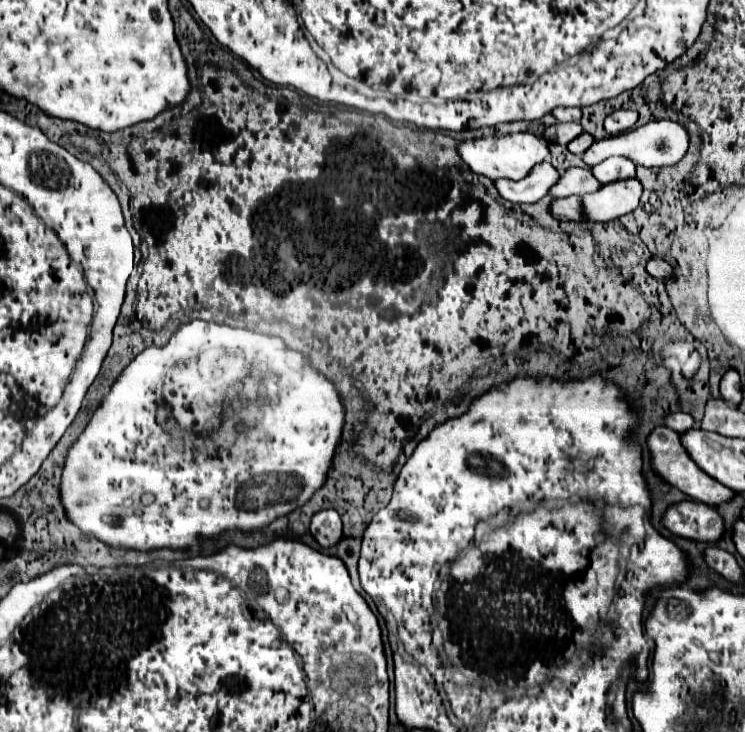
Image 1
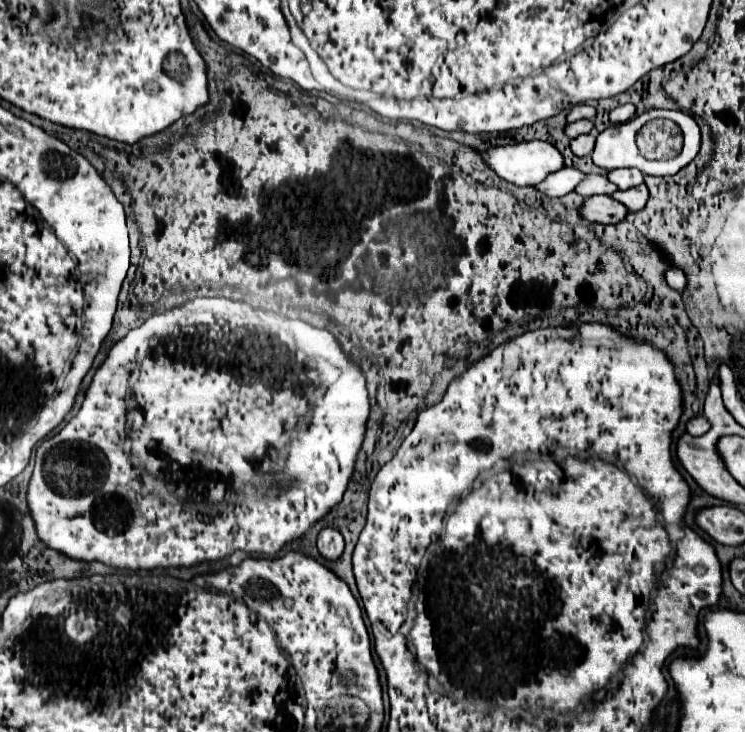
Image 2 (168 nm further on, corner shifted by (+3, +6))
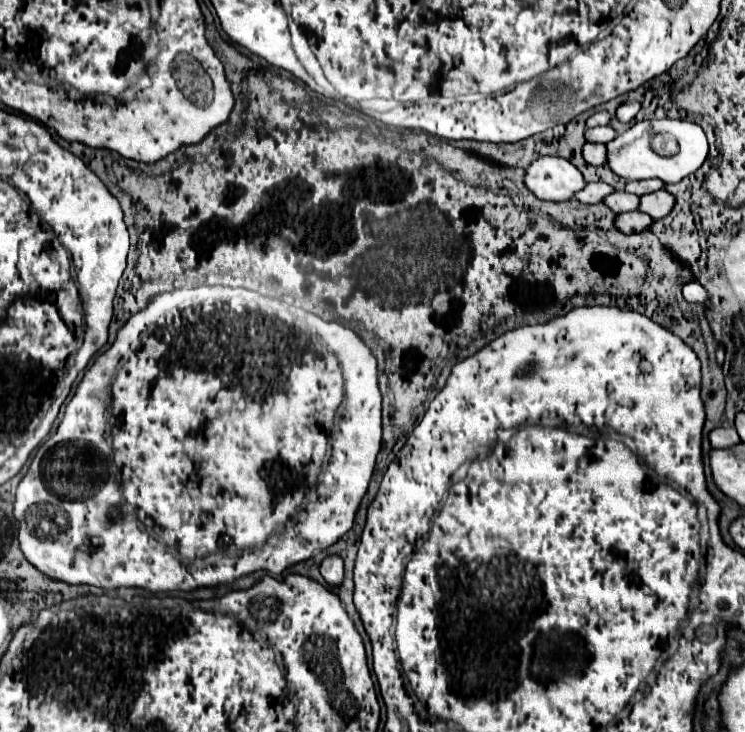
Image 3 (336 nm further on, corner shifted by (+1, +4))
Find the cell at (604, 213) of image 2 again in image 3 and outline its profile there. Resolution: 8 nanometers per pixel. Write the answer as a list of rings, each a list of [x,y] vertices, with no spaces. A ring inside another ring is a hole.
[[[621,212],[615,216],[615,226],[617,230],[623,230],[623,234],[633,234],[633,232],[641,232],[647,230],[649,224],[653,222],[651,216],[643,214],[643,212]]]

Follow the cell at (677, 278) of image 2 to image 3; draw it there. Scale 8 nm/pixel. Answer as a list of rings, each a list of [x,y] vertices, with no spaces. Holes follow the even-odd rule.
[[[691,280],[683,286],[683,298],[687,302],[697,302],[697,304],[705,304],[707,302],[707,292],[703,290],[703,286],[697,280]]]

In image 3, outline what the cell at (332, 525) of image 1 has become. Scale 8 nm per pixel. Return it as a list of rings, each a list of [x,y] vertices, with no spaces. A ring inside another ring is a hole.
[[[331,554],[323,558],[321,562],[321,574],[331,586],[339,586],[343,582],[343,558],[337,554]]]

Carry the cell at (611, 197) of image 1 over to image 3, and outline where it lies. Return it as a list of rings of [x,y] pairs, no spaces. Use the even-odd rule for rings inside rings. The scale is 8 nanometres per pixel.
[[[665,190],[643,194],[639,198],[639,210],[645,212],[645,214],[649,214],[653,220],[667,216],[671,212],[673,204],[675,204],[675,198],[671,194],[667,194]]]

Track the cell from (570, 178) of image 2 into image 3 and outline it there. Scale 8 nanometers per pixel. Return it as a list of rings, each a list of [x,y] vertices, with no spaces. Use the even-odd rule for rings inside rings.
[[[587,182],[585,188],[575,194],[575,198],[583,204],[599,204],[603,200],[603,196],[611,194],[611,192],[613,192],[613,188],[603,182]]]

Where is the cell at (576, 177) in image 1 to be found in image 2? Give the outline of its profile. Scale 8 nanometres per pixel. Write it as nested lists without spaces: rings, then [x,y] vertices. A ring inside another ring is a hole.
[[[587,174],[585,180],[577,186],[577,194],[581,194],[583,198],[589,196],[597,196],[597,194],[607,194],[611,196],[613,192],[617,192],[619,188],[615,184],[611,184],[605,176],[595,176],[595,174]]]

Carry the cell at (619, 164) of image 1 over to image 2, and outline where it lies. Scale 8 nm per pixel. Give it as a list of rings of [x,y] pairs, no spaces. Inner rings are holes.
[[[619,168],[619,170],[611,170],[609,172],[609,180],[613,184],[617,184],[621,190],[629,190],[635,188],[639,184],[643,184],[643,174],[637,168]]]

